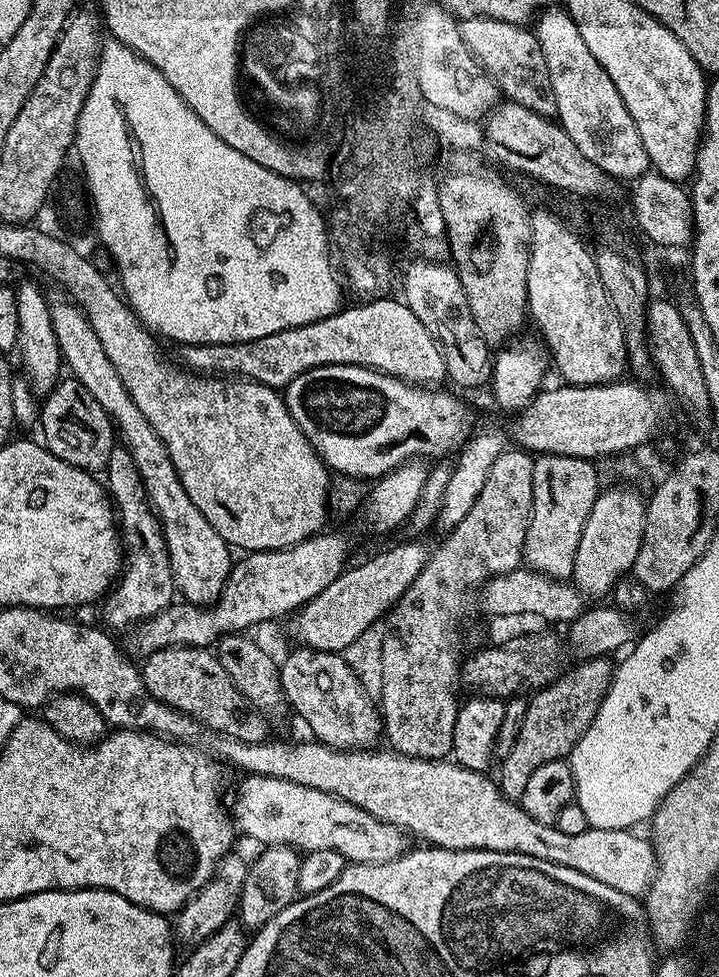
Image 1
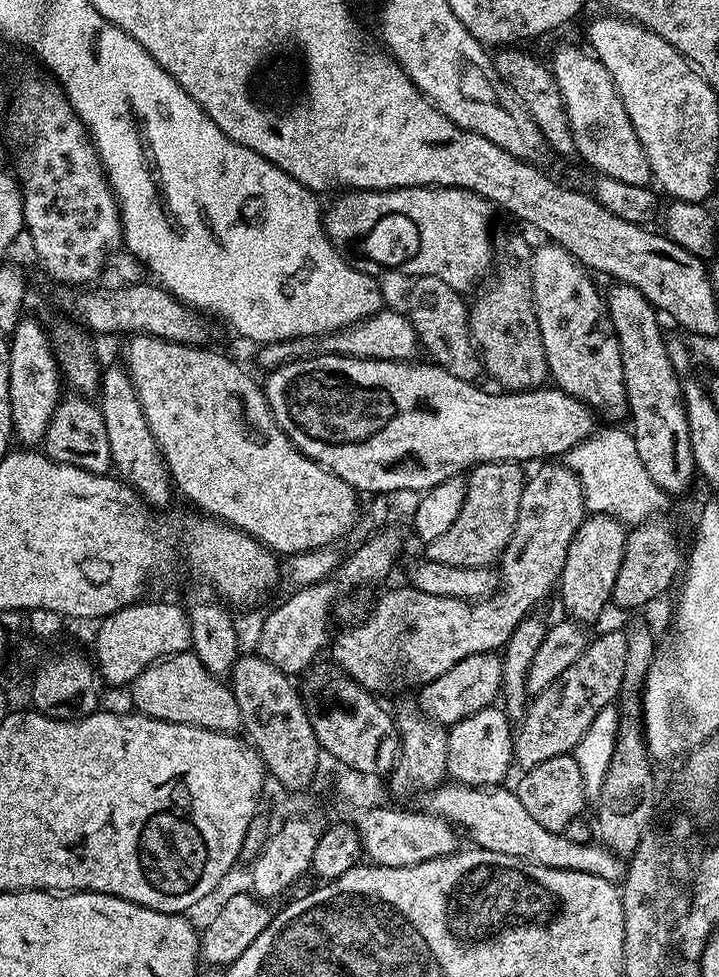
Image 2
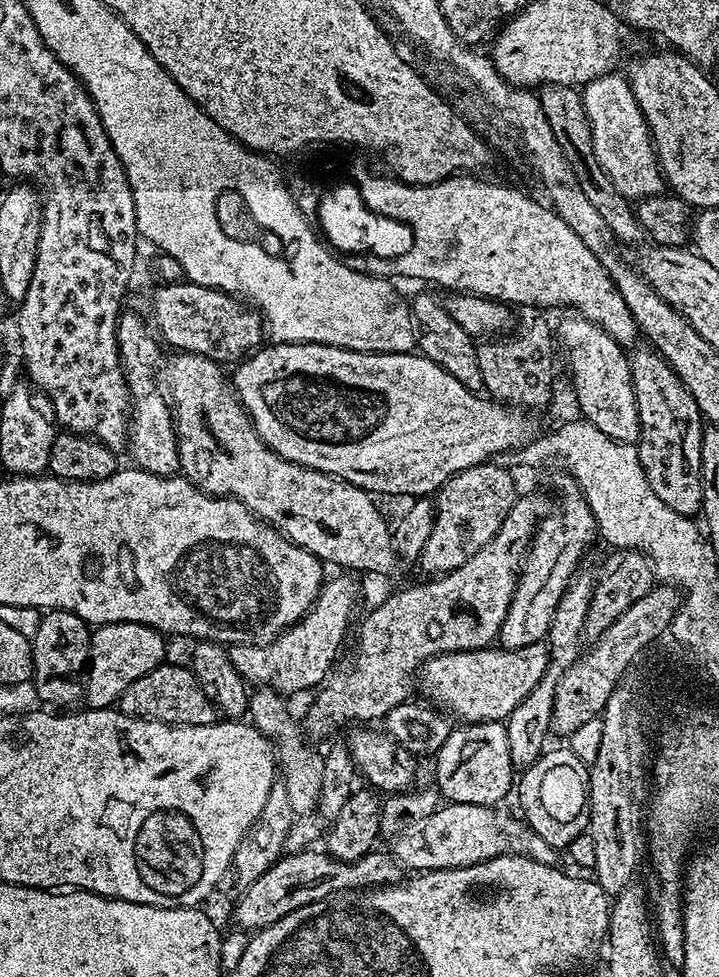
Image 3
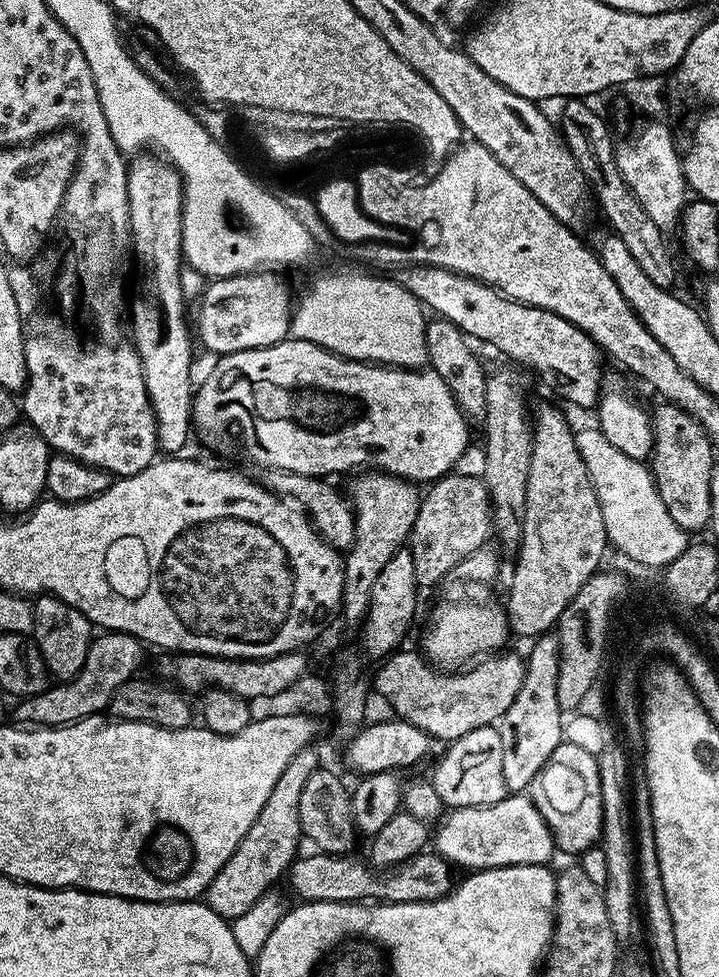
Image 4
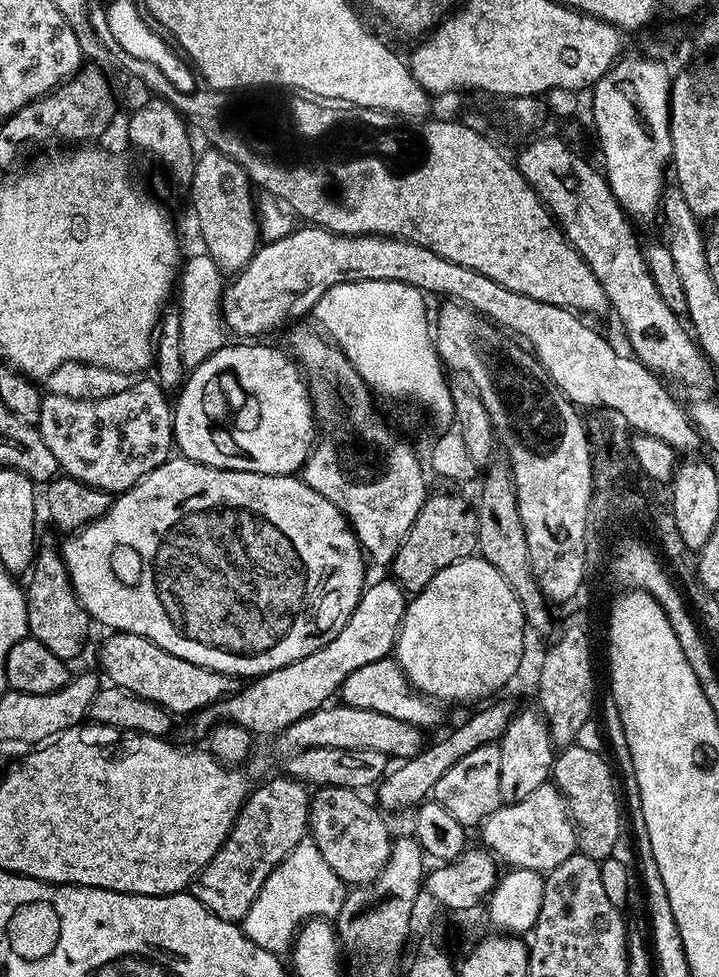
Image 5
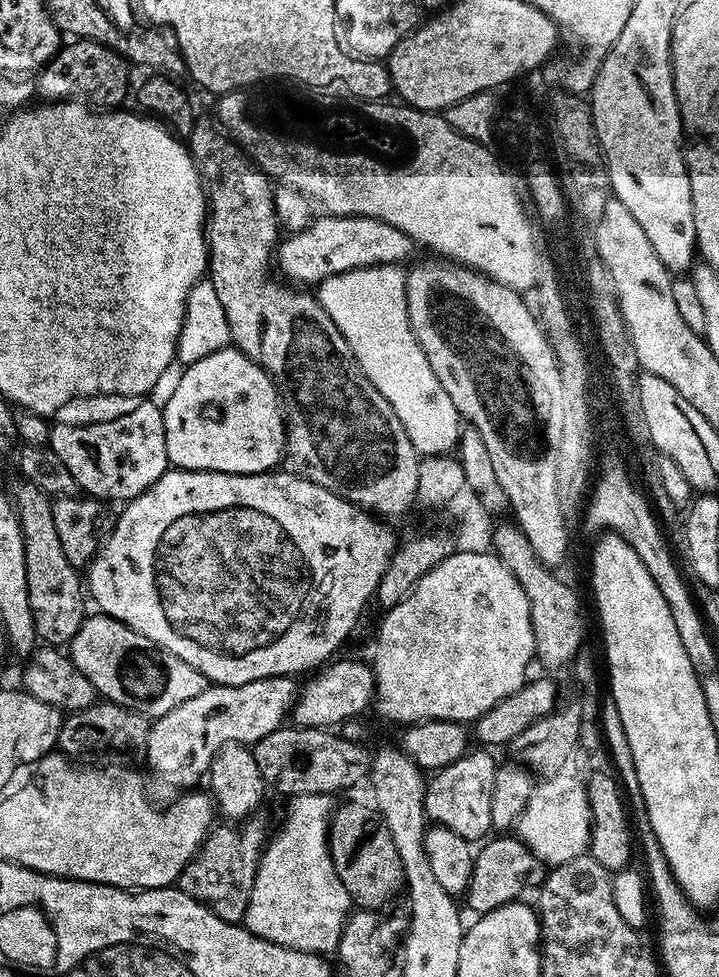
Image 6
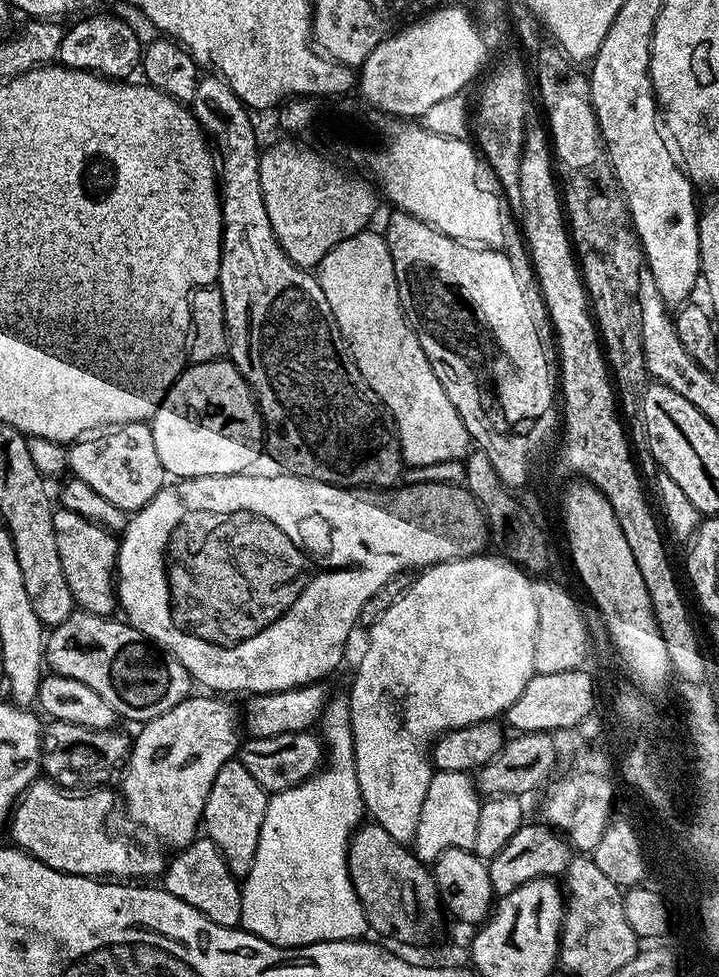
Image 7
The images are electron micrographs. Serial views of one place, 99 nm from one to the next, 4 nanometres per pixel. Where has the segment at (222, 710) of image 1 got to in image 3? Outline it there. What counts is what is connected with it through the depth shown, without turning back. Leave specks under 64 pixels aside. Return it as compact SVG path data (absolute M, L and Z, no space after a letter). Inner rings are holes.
M165 662L154 670L142 674L138 682L130 682L118 701L119 711L127 716L136 716L140 720L160 720L164 724L189 724L190 726L206 726L218 720L216 707L202 694L202 686L198 686L198 678L191 667Z

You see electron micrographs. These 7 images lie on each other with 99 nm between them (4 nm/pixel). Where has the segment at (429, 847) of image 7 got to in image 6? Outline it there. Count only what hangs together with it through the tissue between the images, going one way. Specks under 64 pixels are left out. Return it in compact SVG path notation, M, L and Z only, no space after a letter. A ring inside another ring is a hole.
M469 751L458 762L441 768L427 781L424 790L425 817L437 825L448 827L469 842L483 841L493 831L490 800L496 785L498 760L488 753L491 751L480 751L484 752Z

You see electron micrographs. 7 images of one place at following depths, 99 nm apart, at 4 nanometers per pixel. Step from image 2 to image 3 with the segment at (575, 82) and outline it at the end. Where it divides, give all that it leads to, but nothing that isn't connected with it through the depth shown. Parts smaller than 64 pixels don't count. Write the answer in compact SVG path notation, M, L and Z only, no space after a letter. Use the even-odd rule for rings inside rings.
M609 74L583 85L582 95L590 134L594 138L594 154L610 182L618 186L629 202L645 200L665 191L666 181L652 144L652 135L646 118L634 98L634 90L627 75Z

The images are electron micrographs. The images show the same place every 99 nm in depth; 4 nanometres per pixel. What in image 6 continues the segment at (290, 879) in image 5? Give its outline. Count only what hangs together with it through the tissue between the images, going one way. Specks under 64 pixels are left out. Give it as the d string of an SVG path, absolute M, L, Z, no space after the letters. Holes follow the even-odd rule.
M306 794L293 796L287 801L288 813L280 833L269 839L260 856L258 874L254 878L254 890L250 894L248 909L242 921L243 927L264 940L278 946L286 946L303 952L317 954L335 953L340 946L344 923L348 921L354 905L348 896L346 886L338 878L328 848L328 830L334 813L333 797L329 794Z

